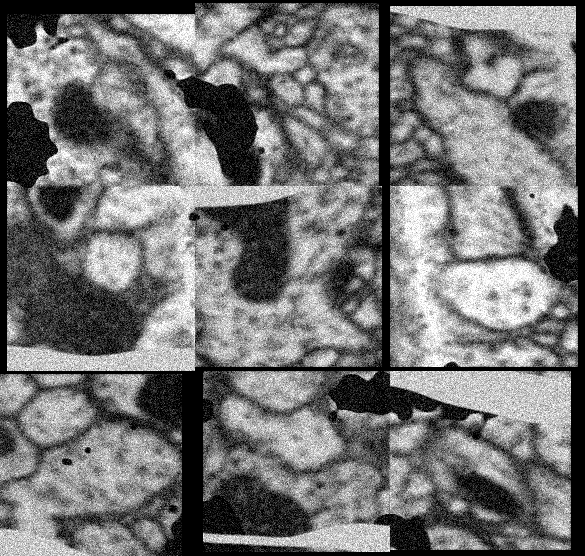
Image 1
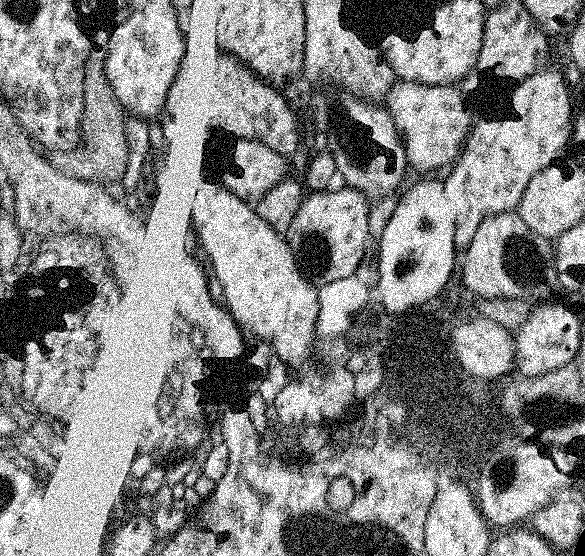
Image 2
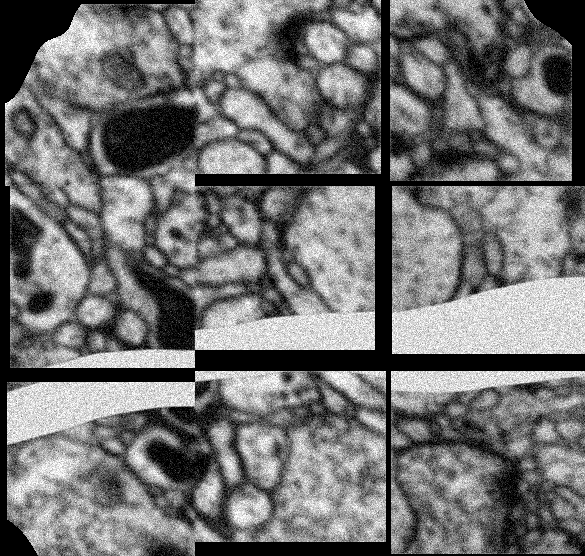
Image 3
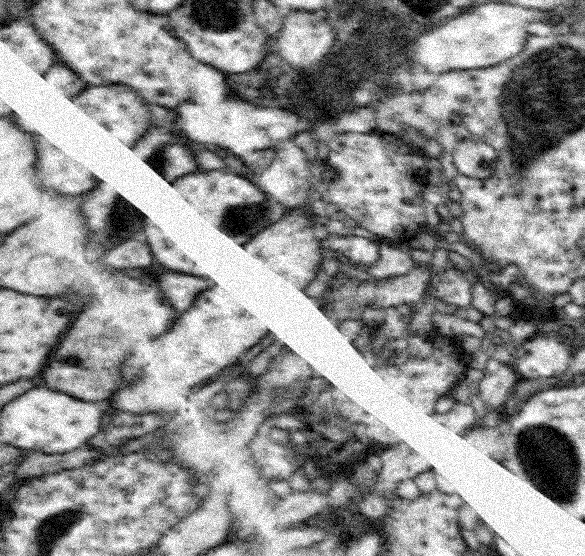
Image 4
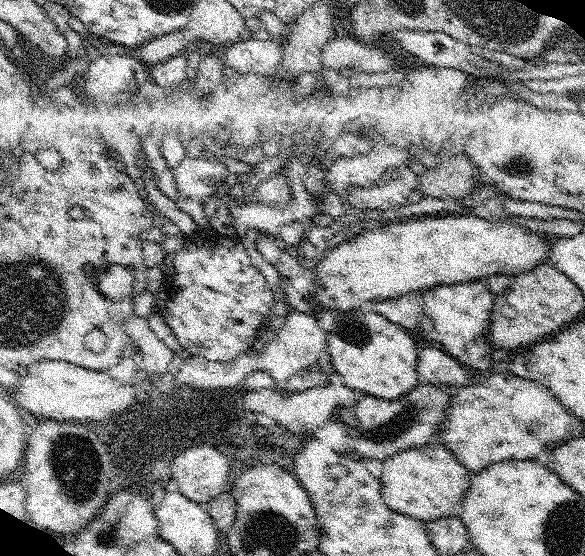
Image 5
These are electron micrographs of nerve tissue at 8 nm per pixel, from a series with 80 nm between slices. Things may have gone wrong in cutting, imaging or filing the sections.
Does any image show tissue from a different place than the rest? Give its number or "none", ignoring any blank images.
3

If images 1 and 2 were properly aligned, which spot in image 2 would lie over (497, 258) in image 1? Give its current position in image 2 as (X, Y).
(177, 82)

